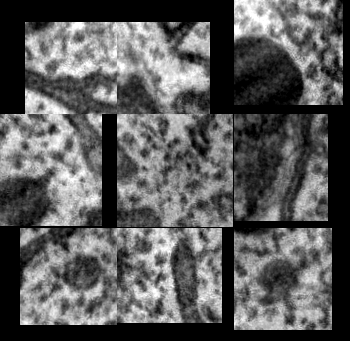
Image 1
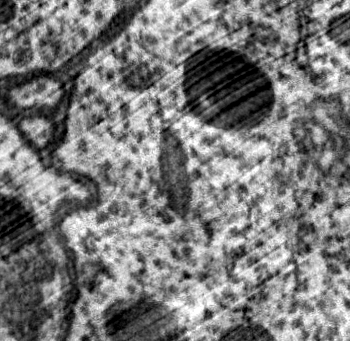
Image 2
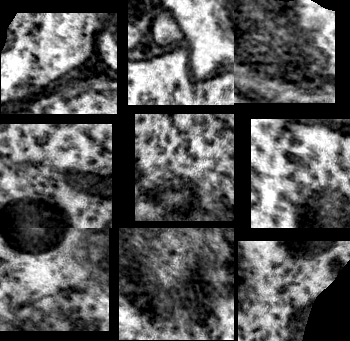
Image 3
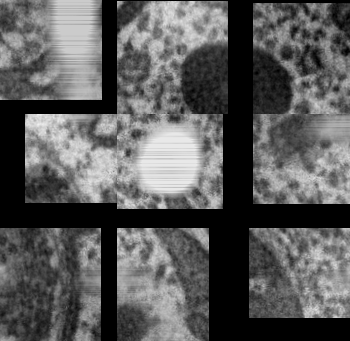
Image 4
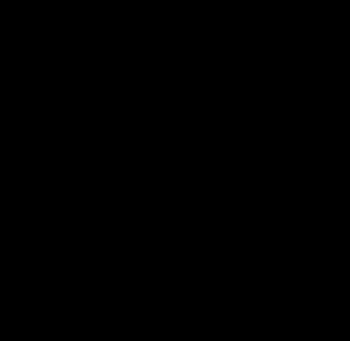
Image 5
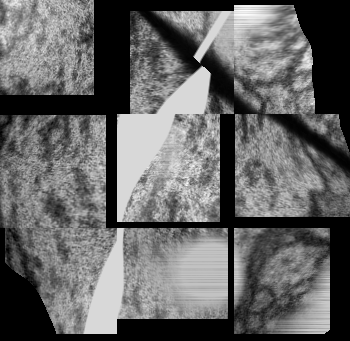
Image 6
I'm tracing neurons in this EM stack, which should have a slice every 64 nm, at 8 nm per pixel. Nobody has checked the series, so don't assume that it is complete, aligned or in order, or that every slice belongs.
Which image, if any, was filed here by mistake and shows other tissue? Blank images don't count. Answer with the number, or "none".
6

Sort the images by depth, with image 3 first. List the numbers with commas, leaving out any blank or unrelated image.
3, 2, 1, 4

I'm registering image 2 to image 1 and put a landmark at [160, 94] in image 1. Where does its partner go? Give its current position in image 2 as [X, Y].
[45, 214]

